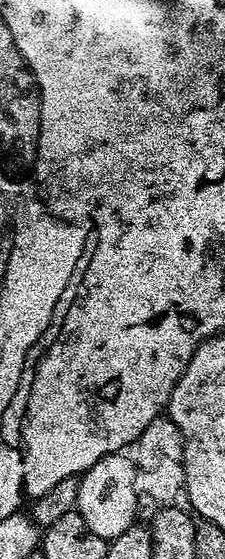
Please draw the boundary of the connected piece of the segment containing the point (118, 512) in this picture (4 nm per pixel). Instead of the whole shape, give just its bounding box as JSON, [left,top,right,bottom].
[76,453,139,542]

